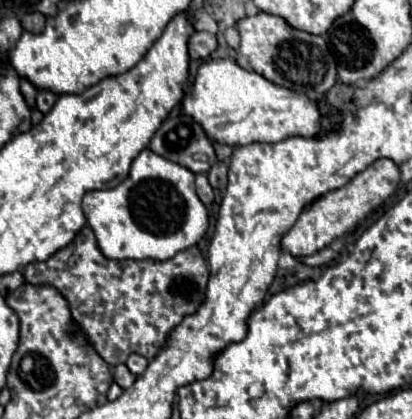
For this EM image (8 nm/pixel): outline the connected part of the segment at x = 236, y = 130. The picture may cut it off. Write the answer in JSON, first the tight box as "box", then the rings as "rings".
{"box":[180,59,326,145],"rings":[[[212,59],[202,63],[180,107],[182,113],[194,117],[204,127],[210,139],[228,145],[278,143],[288,137],[308,139],[326,133],[316,99],[274,85],[262,75],[242,69],[232,59]]]}

